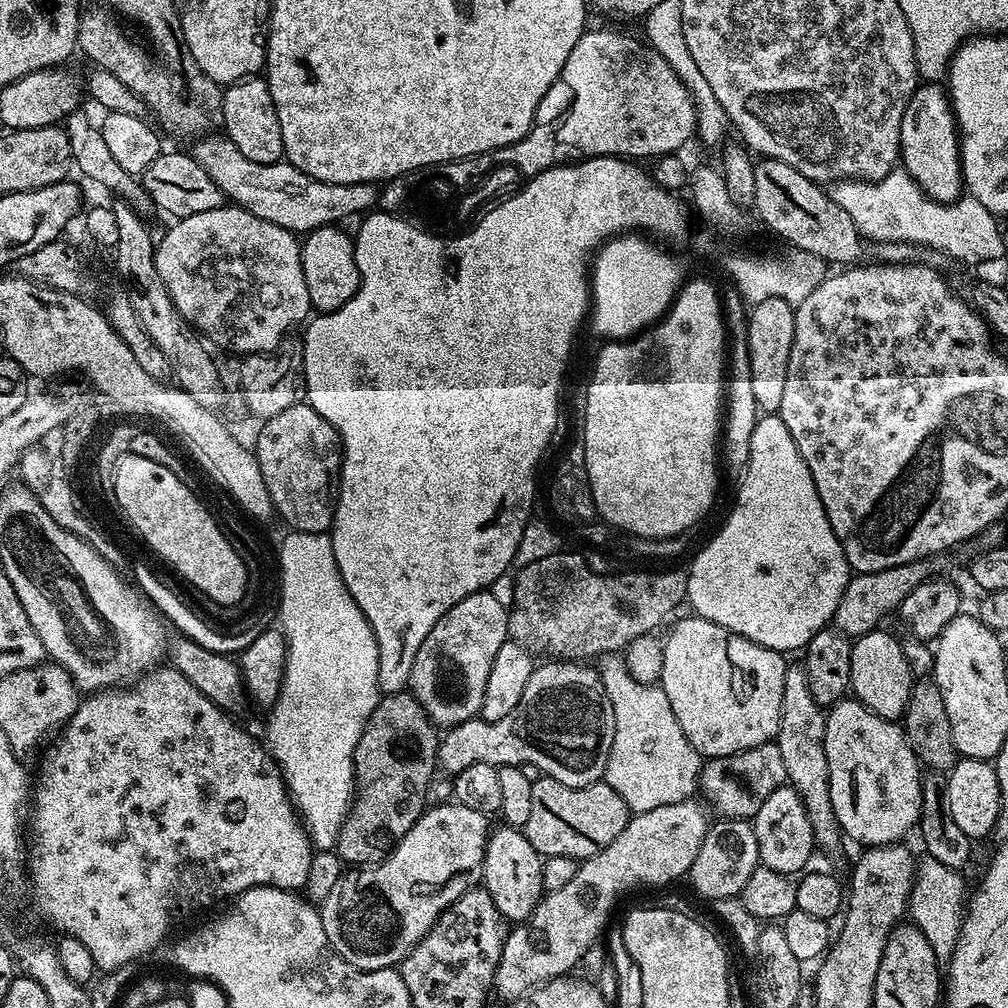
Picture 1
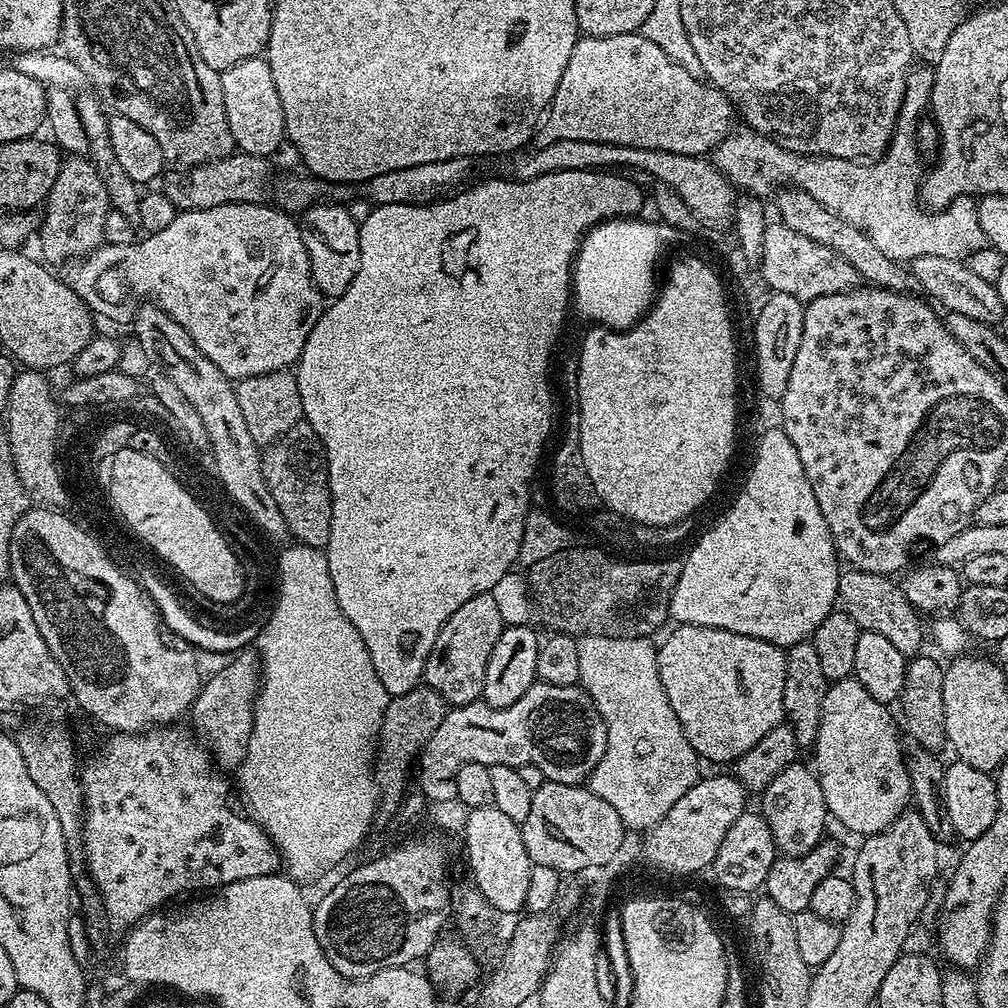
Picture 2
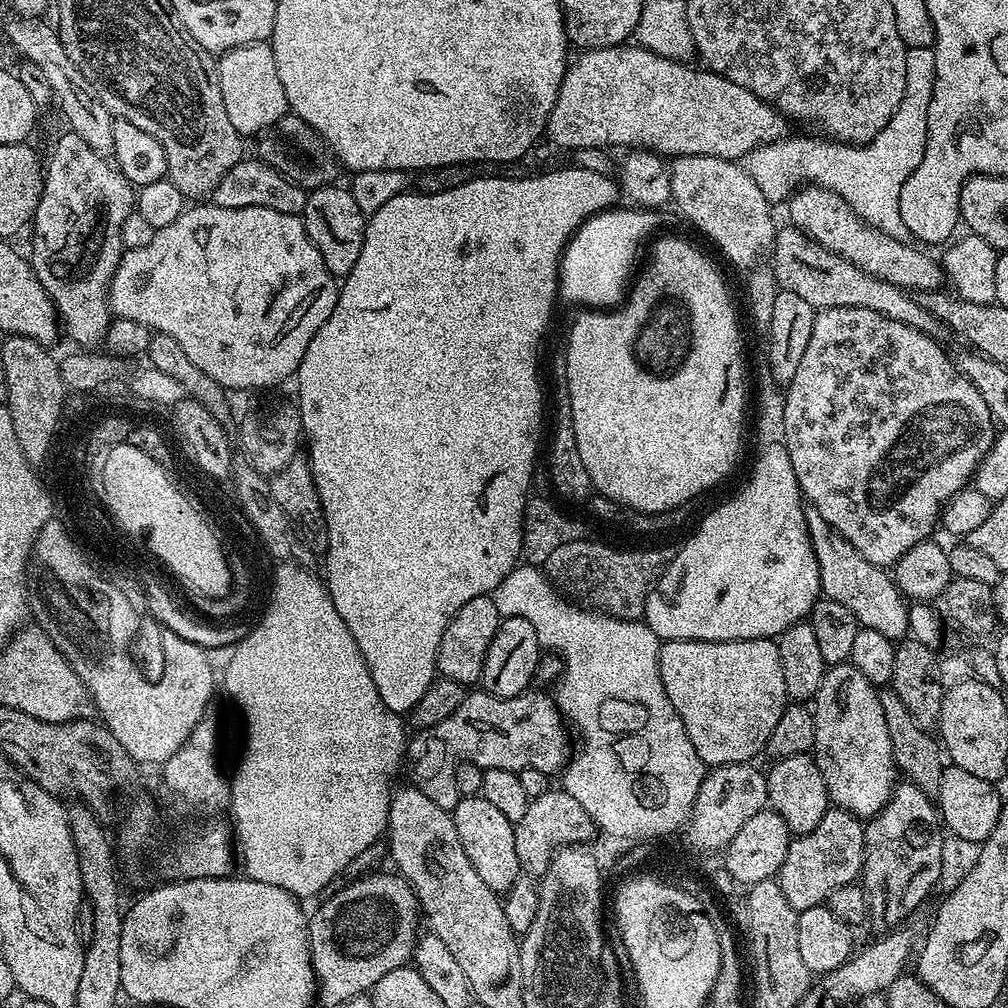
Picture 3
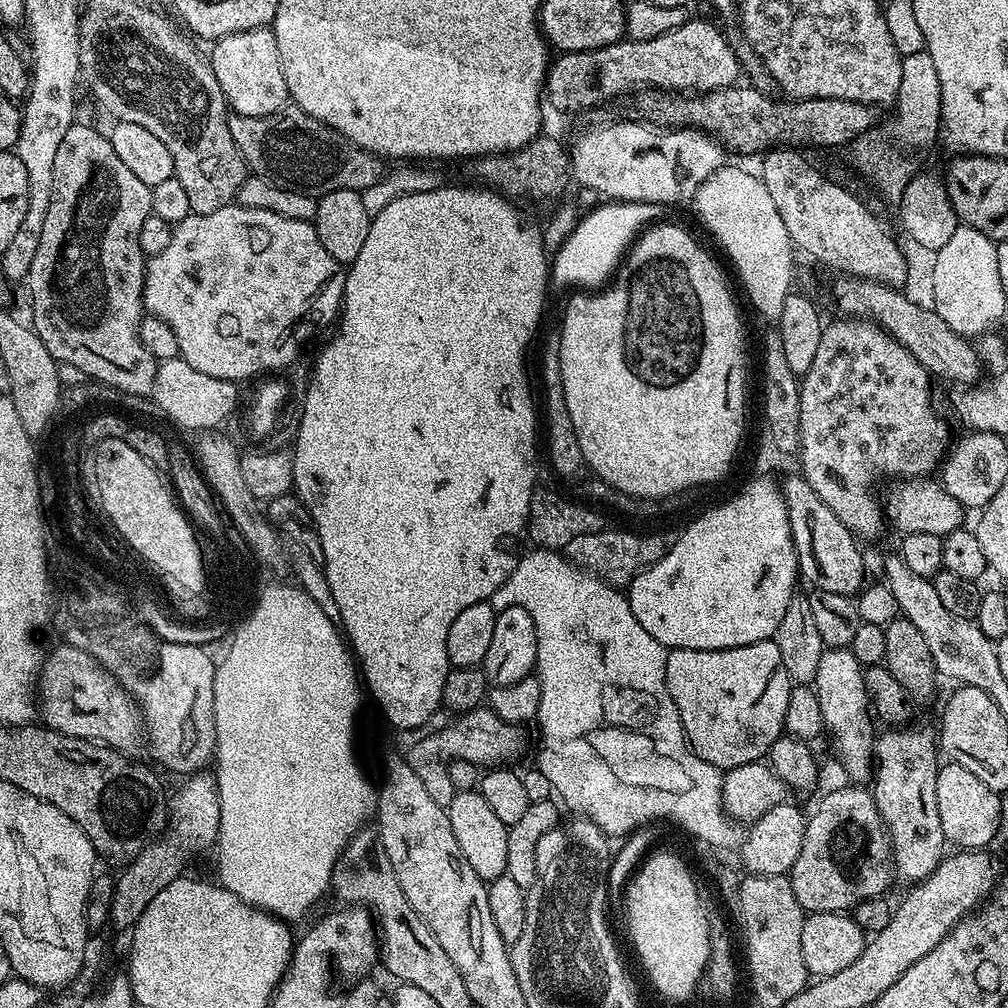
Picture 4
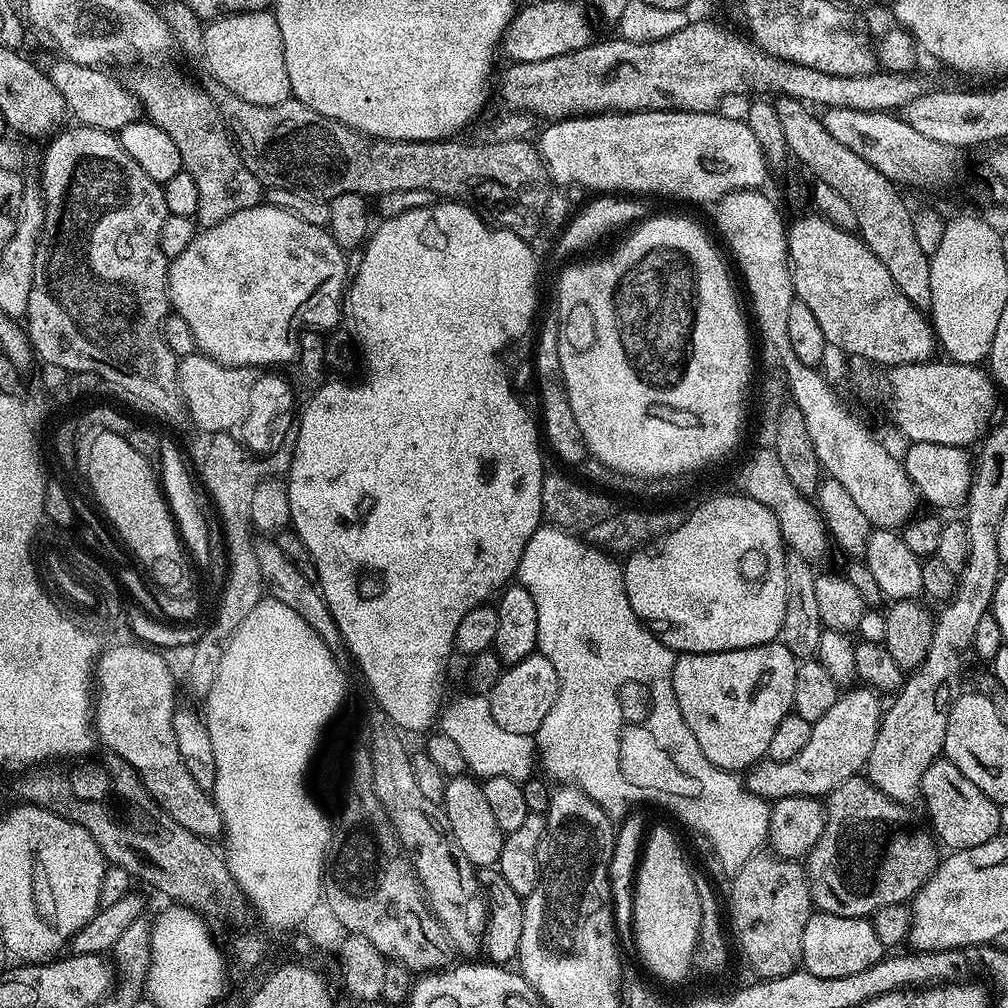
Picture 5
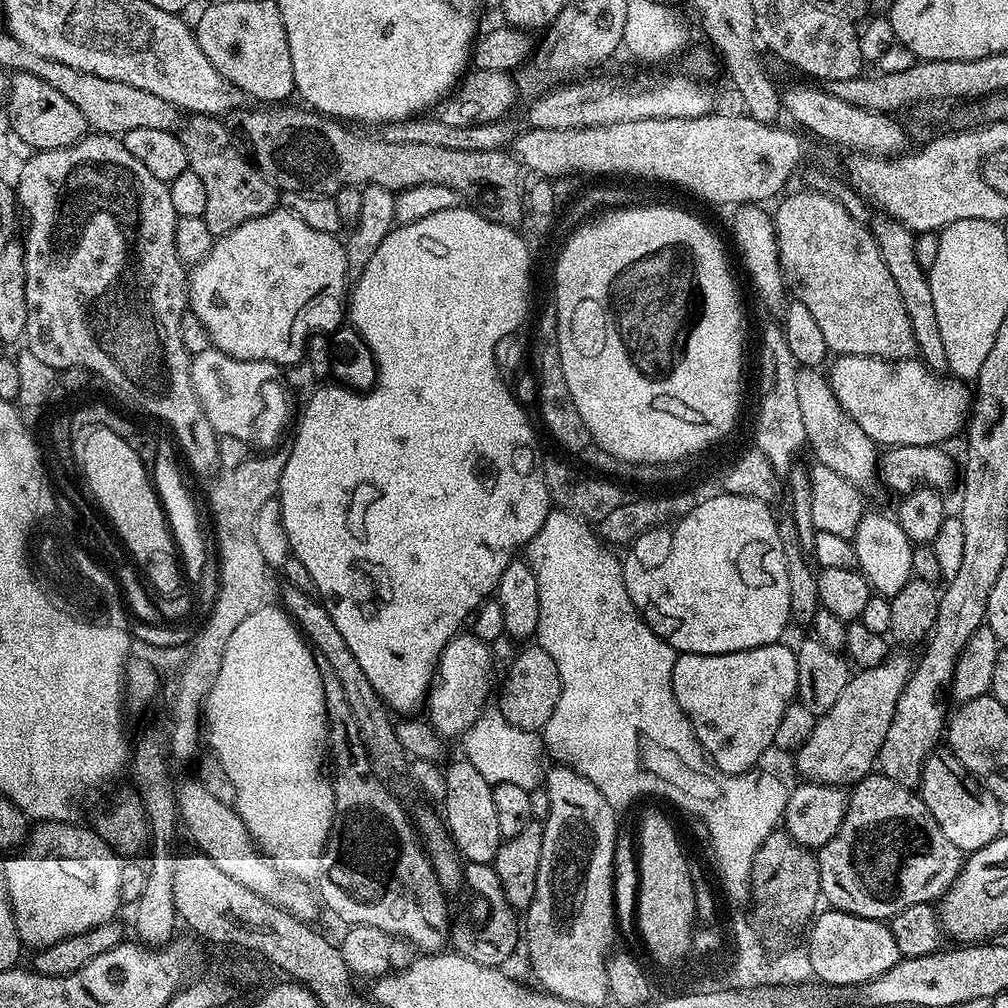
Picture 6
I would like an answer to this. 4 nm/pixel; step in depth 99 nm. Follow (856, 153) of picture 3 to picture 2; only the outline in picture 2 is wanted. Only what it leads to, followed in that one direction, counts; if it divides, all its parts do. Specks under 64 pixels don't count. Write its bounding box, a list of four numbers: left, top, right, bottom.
[710,62,989,262]

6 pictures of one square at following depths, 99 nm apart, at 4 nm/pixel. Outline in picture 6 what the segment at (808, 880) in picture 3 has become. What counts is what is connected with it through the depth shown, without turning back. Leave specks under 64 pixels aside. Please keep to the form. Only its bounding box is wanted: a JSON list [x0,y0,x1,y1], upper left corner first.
[816,774,965,922]

